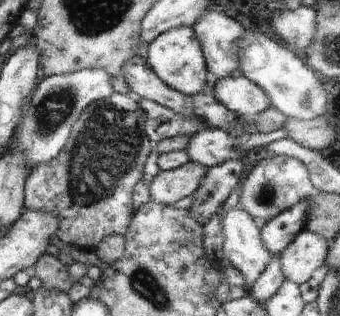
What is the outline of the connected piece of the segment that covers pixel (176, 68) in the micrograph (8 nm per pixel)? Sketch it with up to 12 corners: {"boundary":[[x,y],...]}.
{"boundary":[[190,27],[159,34],[147,66],[165,86],[201,94],[210,78]]}

